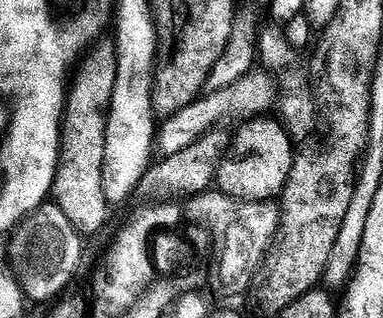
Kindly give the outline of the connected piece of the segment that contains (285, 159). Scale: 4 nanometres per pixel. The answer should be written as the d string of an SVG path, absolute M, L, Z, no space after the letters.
M235 134L237 159L226 158L219 164L219 192L246 202L271 202L279 198L290 179L295 150L291 134L239 135Z

